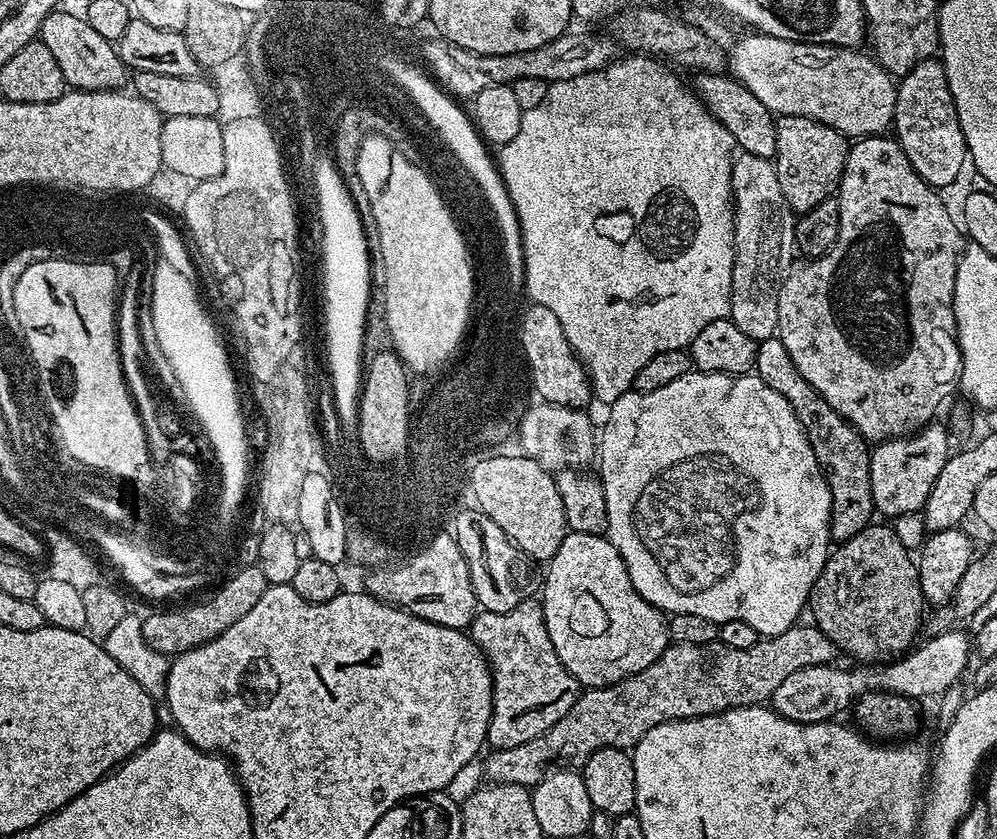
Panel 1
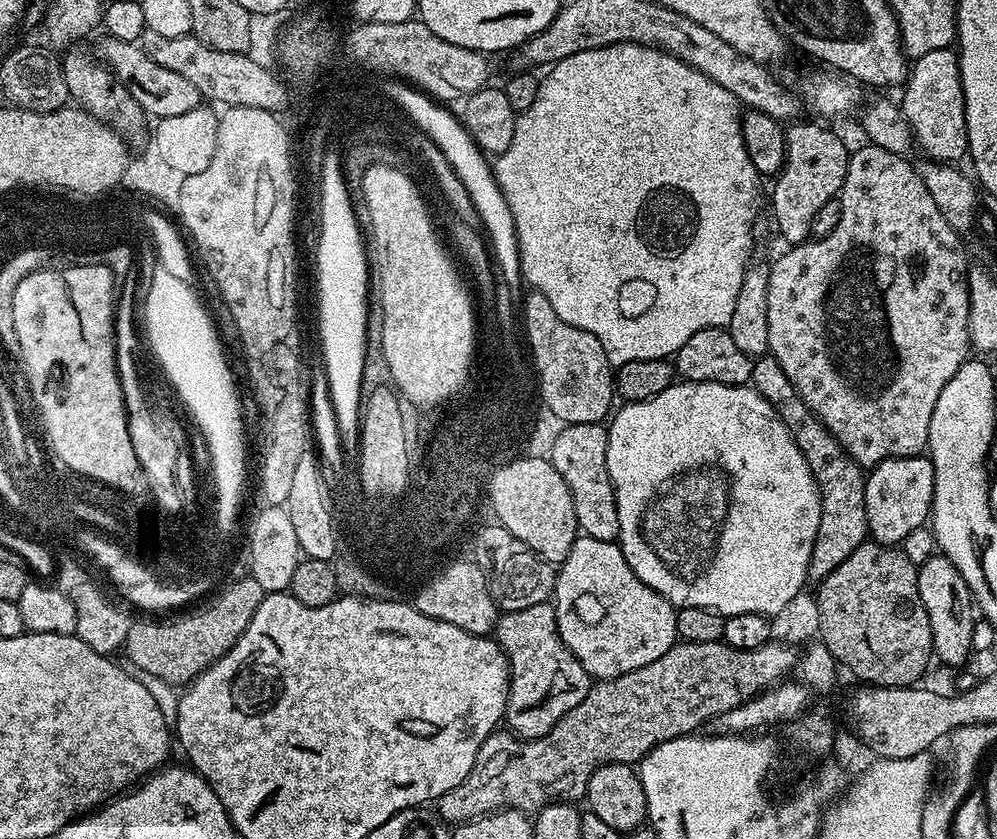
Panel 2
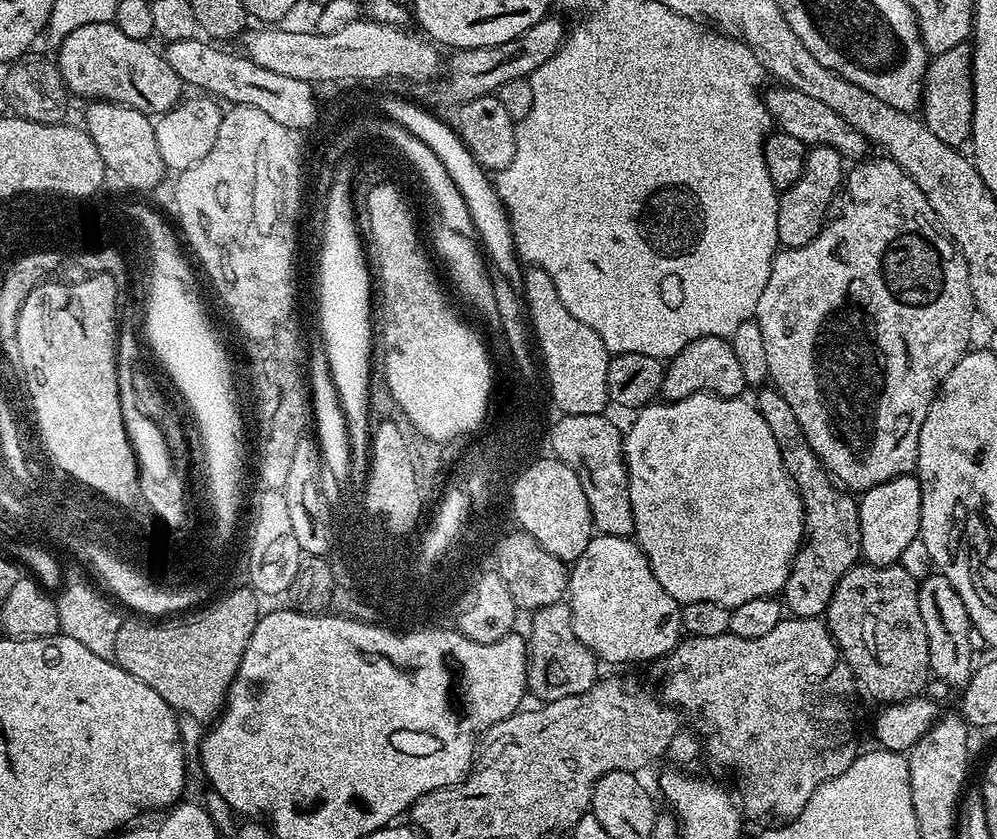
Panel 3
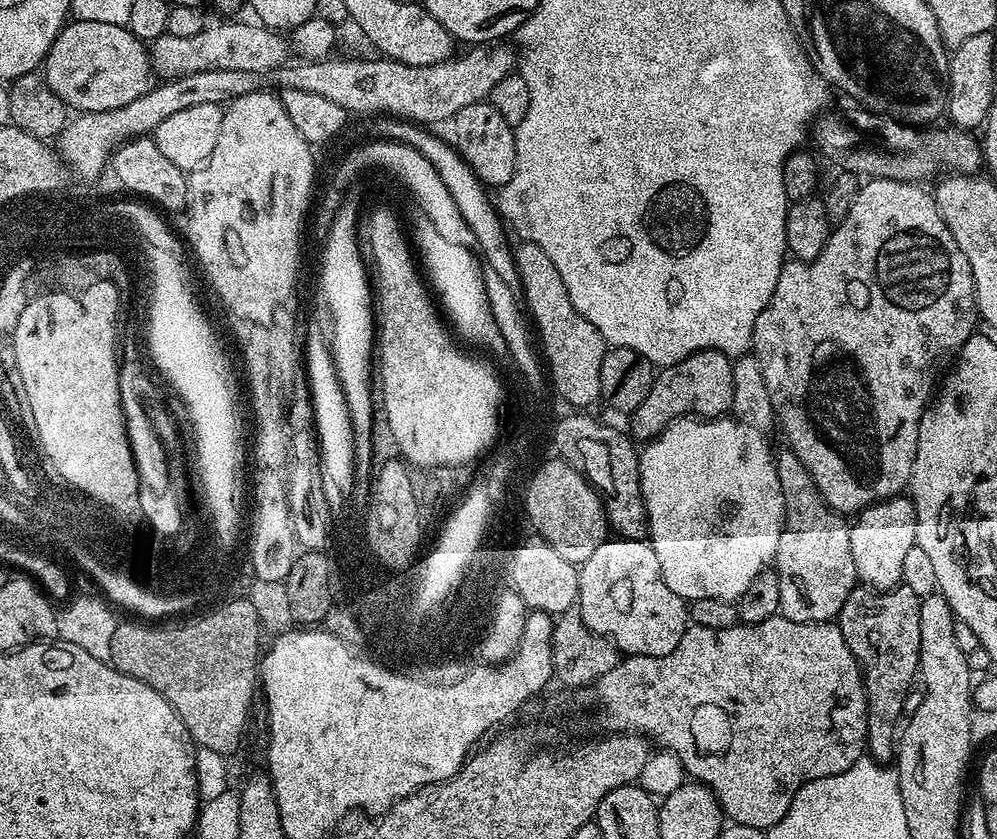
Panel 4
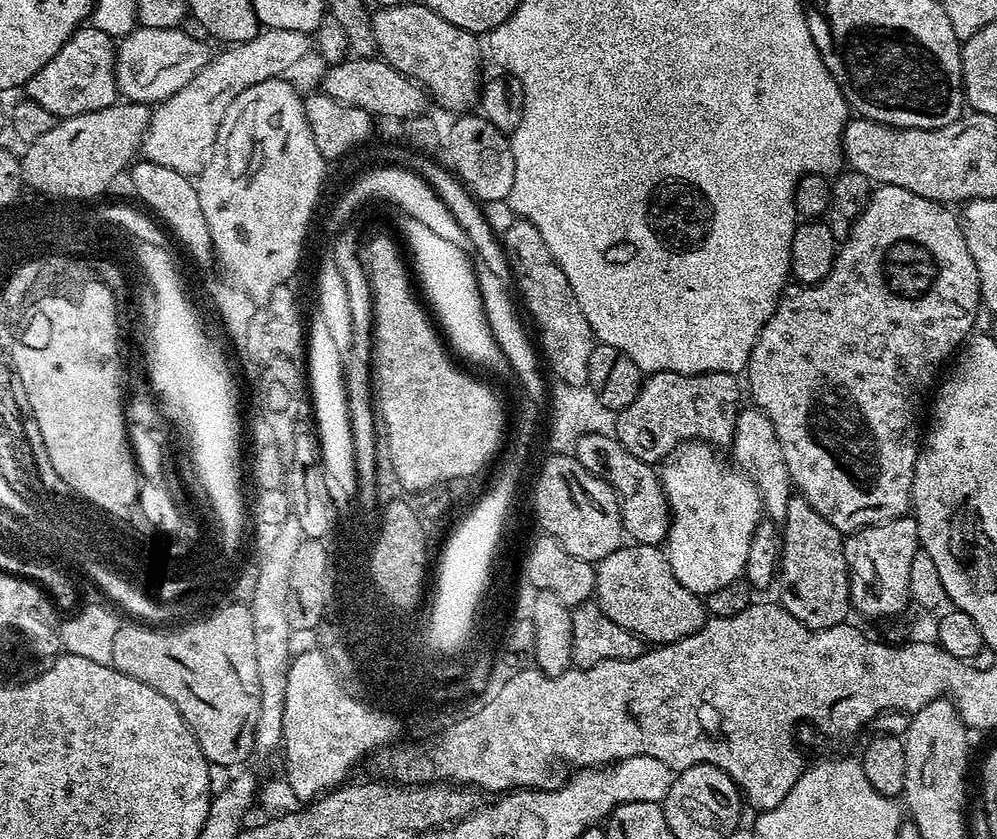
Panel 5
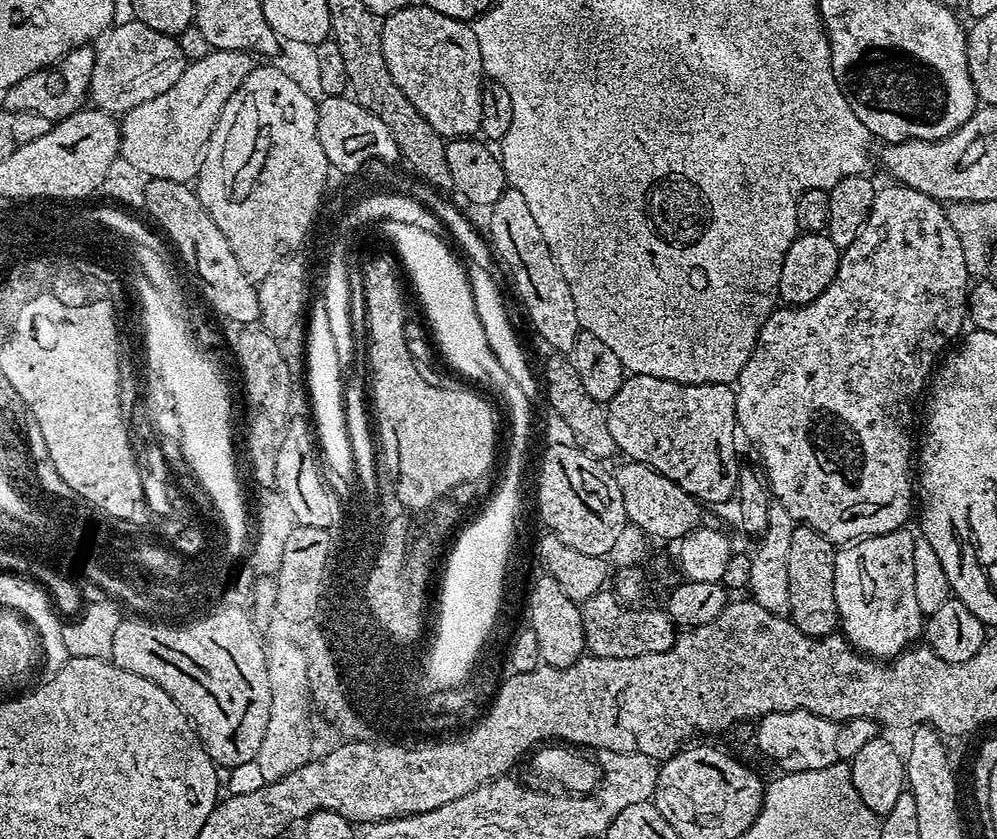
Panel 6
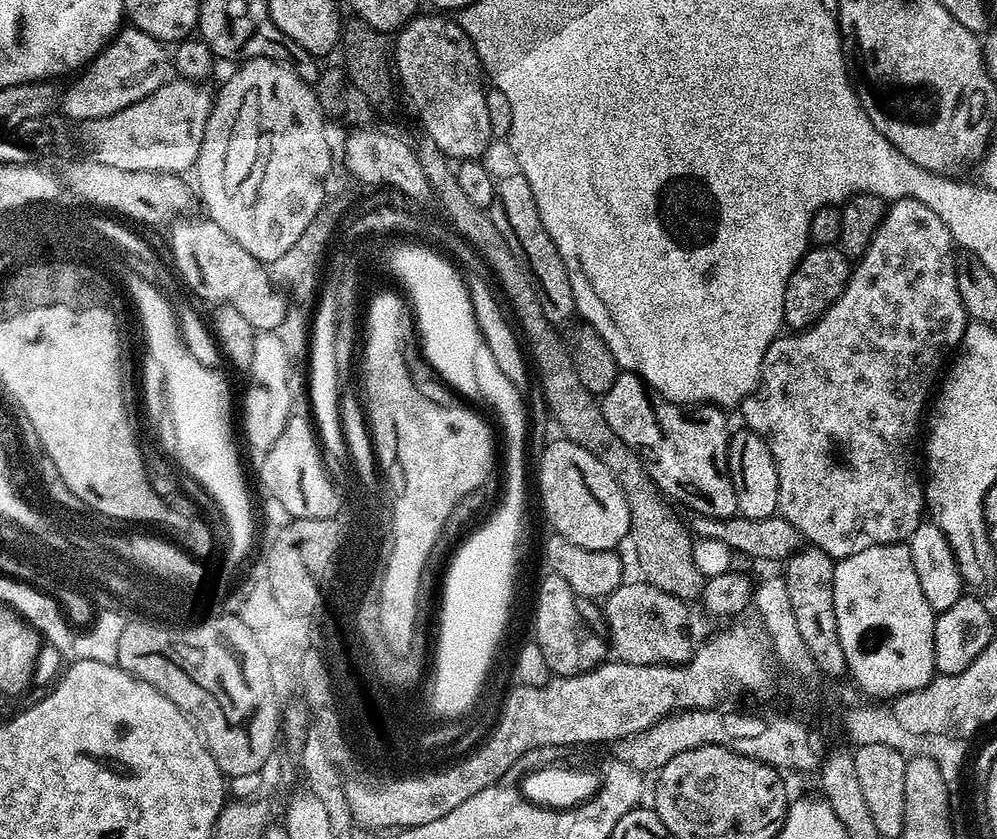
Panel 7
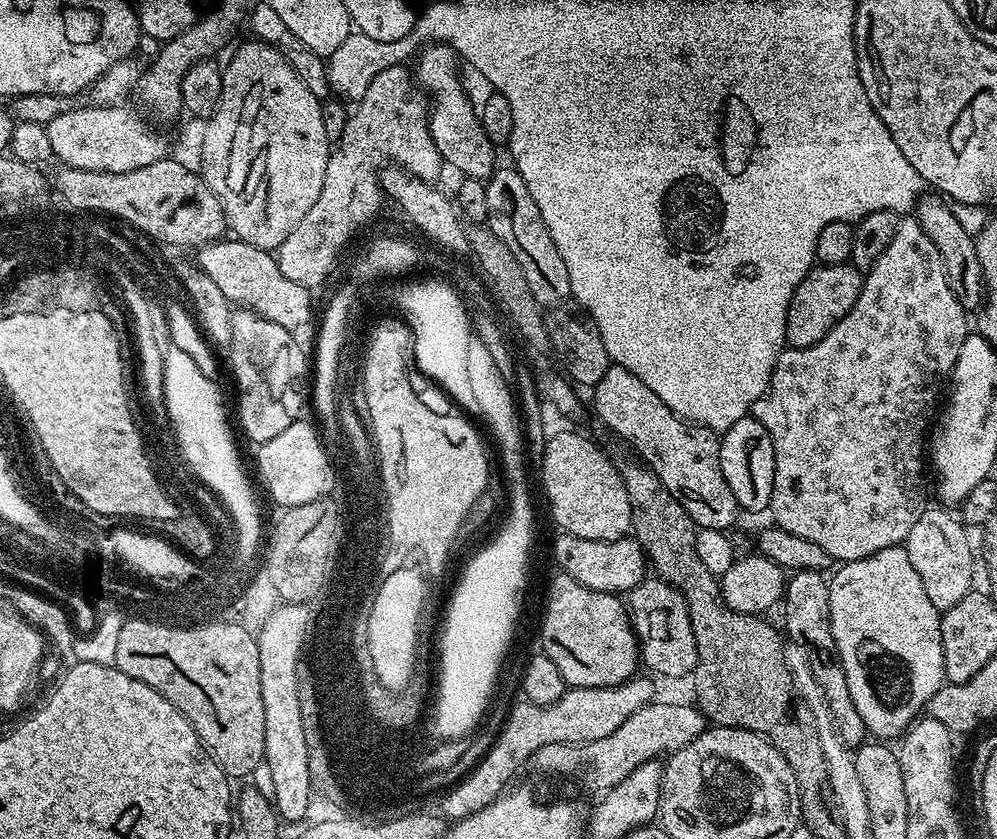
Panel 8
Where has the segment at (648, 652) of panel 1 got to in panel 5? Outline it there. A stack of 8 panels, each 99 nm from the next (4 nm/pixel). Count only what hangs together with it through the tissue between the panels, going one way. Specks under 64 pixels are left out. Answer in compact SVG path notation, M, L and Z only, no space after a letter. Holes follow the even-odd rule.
M629 543L599 561L595 570L594 599L606 618L630 630L649 645L673 644L704 625L706 609L703 599L697 593L686 590L686 586L674 578L663 547Z

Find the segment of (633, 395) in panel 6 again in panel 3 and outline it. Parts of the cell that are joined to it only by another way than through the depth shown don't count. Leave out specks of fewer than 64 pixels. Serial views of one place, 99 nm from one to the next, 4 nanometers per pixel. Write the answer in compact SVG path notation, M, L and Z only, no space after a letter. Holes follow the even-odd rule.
M707 336L690 342L678 355L667 361L660 391L663 399L671 402L690 398L699 392L736 398L743 393L740 391L745 391L745 388L742 366L738 366L738 358L734 358L731 339L723 336Z

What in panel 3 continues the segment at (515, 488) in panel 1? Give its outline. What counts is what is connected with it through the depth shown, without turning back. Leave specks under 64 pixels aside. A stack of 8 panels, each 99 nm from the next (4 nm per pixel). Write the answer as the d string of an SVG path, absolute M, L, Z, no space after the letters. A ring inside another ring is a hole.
M537 464L520 480L516 487L516 507L510 511L510 516L520 523L517 524L519 531L530 534L542 550L565 562L575 562L594 535L592 515L582 494L582 482L560 464Z

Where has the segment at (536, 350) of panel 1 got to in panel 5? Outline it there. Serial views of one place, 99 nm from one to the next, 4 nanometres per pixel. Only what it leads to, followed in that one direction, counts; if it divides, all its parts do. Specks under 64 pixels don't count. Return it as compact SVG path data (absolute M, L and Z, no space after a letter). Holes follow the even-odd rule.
M523 218L513 221L504 234L502 232L502 245L510 272L516 275L516 284L520 287L519 299L524 299L532 315L531 323L543 333L544 345L557 372L568 382L583 380L584 363L594 347L590 322L586 322L586 314L582 314L578 298L574 298L574 290L570 290L570 282L566 282L566 274L562 274L562 266L558 266L554 254L550 254L550 246L542 242L538 226Z

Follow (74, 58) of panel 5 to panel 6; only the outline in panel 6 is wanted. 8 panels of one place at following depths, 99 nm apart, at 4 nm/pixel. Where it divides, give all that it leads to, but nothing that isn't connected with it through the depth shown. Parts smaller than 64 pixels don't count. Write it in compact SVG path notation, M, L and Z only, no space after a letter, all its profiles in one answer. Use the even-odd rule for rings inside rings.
M92 46L70 50L49 68L26 74L22 82L14 82L14 86L10 86L3 93L4 100L12 107L13 113L43 114L53 122L70 118L70 114L81 111L89 99L88 91L90 78L94 74L95 58L96 48Z

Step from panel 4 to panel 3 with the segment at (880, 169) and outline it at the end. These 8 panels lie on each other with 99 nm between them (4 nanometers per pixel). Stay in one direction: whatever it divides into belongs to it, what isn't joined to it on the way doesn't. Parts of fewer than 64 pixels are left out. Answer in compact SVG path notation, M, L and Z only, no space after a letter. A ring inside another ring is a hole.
M775 87L769 92L765 91L763 97L768 113L772 116L773 125L779 131L798 138L798 142L802 142L805 146L830 146L852 162L859 161L867 153L864 151L870 148L869 141L865 140L862 134L858 134L854 126L850 126L841 116L834 114L830 106L818 102L818 98L810 98L810 94L802 94L802 90L797 88Z

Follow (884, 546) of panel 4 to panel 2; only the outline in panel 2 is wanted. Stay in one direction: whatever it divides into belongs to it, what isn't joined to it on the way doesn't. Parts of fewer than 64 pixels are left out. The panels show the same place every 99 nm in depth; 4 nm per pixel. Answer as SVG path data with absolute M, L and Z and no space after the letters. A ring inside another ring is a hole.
M927 455L889 456L867 473L864 482L866 518L877 544L903 545L906 534L929 523L934 498L934 466Z

